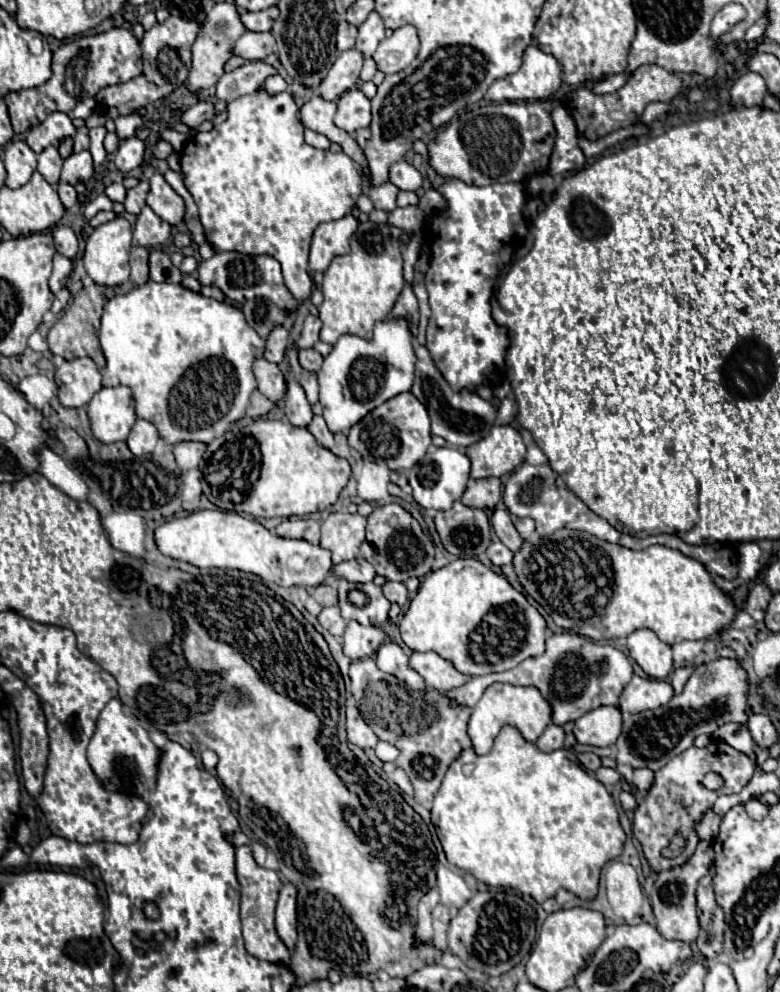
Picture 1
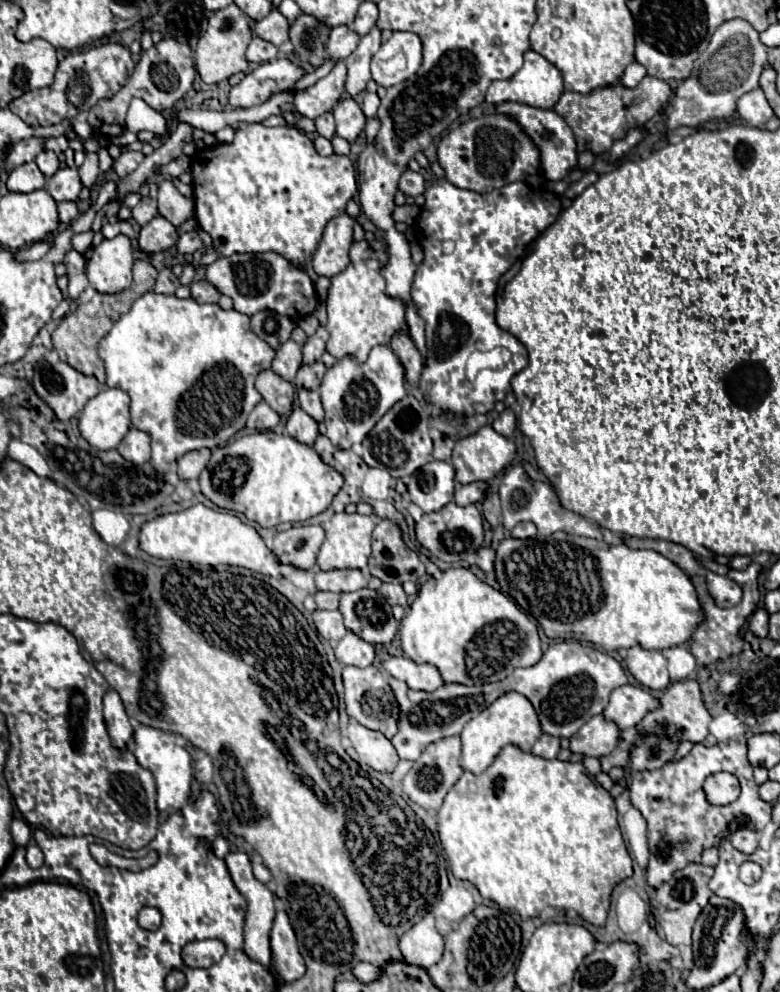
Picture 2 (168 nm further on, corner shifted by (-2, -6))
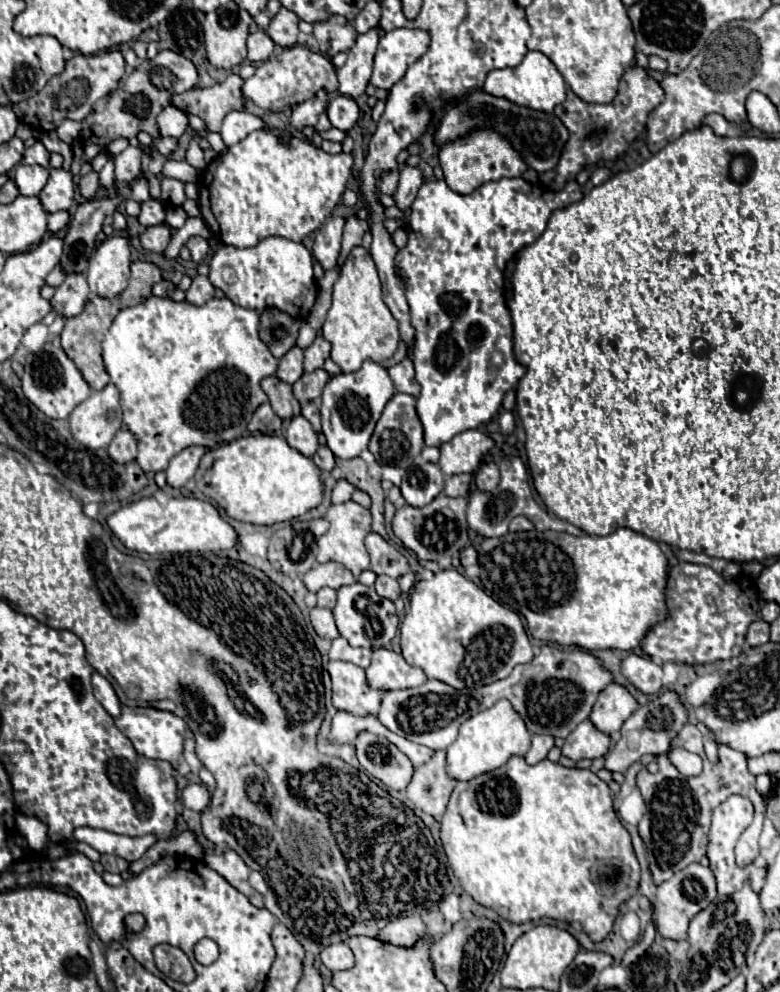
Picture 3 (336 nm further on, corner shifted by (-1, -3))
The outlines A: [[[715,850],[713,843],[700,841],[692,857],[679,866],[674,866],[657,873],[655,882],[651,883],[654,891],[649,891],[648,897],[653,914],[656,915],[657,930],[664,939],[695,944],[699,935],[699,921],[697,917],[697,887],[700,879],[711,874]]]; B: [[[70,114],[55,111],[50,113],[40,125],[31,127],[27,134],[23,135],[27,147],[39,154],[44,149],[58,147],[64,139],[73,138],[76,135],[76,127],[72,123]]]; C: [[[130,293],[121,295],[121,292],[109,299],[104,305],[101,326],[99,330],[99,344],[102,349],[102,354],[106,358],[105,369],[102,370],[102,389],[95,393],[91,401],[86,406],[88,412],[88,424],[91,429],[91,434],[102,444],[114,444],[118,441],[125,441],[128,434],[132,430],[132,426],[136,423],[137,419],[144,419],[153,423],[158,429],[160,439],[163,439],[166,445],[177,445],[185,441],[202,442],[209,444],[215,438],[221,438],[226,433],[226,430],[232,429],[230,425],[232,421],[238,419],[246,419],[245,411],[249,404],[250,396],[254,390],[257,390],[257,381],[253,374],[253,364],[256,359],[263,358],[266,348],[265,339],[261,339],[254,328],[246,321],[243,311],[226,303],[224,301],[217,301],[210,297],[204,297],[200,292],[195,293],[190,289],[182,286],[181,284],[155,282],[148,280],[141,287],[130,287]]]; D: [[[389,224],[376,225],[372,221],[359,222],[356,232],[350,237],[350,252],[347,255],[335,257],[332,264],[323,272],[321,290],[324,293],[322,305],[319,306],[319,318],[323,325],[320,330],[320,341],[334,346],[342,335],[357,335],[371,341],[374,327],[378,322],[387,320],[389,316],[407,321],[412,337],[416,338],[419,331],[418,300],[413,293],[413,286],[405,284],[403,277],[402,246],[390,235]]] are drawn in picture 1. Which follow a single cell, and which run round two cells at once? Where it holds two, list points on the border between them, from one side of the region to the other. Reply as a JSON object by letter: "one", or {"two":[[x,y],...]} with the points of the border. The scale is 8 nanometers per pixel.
{"A":"one","B":"one","C":{"two":[[103,386],[125,385],[131,391],[133,408],[137,418]]},"D":{"two":[[405,284],[389,312],[390,315]]}}

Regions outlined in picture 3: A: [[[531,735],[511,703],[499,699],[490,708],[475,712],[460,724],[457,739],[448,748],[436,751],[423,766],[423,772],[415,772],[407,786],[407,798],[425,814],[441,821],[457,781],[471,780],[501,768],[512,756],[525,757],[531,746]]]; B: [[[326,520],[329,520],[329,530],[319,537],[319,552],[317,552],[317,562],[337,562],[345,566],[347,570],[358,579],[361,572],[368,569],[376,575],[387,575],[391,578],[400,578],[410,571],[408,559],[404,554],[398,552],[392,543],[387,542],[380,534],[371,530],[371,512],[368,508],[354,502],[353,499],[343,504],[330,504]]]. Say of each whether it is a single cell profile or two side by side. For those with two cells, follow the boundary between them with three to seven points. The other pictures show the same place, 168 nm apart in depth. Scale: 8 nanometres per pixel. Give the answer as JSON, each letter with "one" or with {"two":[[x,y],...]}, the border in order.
{"A":{"two":[[444,750],[445,771],[456,781]]},"B":{"two":[[371,530],[363,541],[368,553],[370,568]]}}

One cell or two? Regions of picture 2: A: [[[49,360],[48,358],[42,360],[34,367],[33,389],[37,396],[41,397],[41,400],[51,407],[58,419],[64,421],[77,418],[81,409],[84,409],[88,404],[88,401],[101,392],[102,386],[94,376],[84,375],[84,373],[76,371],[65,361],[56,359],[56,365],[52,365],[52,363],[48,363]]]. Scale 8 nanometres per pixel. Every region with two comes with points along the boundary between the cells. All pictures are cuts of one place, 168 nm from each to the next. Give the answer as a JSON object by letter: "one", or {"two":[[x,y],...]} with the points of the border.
{"A":"one"}

